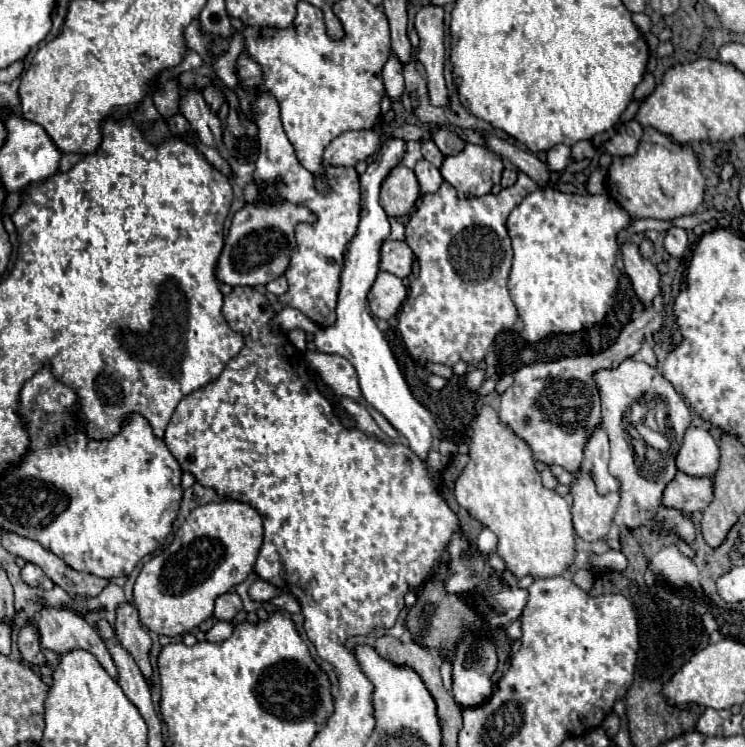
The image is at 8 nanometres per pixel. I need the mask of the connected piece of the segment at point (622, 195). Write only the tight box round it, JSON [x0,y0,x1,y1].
[607,127,705,217]

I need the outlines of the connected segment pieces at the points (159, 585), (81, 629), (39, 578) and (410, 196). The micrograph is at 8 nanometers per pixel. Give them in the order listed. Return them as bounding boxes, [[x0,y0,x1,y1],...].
[[135,499,263,635],[37,607,117,679],[21,563,43,587],[381,165,419,217]]

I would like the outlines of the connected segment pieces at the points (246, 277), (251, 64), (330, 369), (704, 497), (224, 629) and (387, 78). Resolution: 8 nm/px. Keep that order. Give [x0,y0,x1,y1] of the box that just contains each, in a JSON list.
[[215,203,315,287],[239,53,261,87],[307,355,365,405],[663,471,713,513],[207,621,233,641],[383,55,405,103]]

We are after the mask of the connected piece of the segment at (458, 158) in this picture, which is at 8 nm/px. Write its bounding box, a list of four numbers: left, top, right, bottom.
[441,143,503,197]

